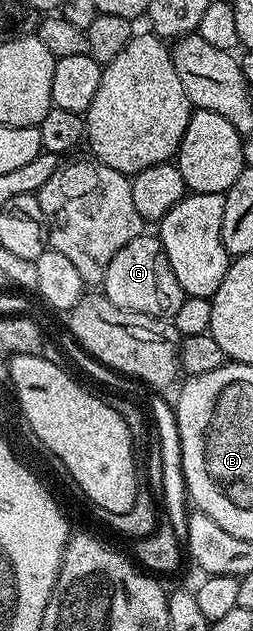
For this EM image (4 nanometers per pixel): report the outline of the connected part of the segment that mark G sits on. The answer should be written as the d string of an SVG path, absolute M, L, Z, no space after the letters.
M143 235L132 239L132 243L124 243L124 247L112 255L100 289L116 307L163 319L173 318L174 313L180 311L184 296L180 283L176 283L172 263L168 263L168 255L164 255L164 247L154 235Z

